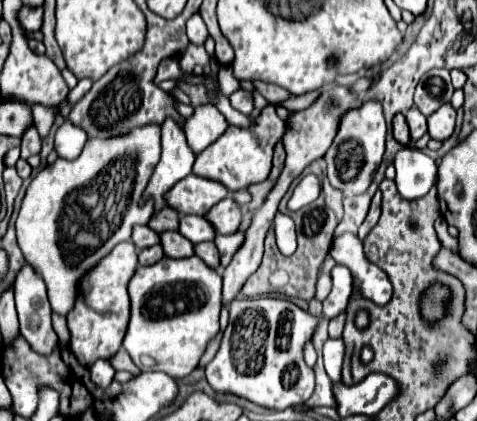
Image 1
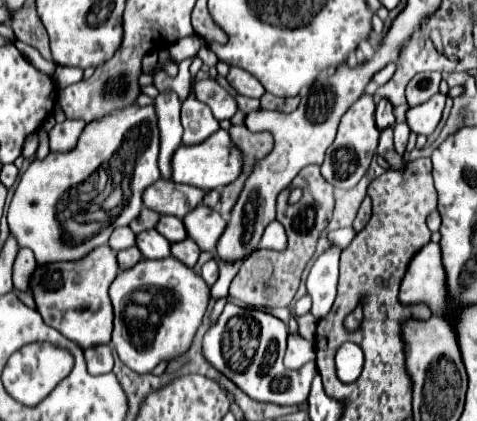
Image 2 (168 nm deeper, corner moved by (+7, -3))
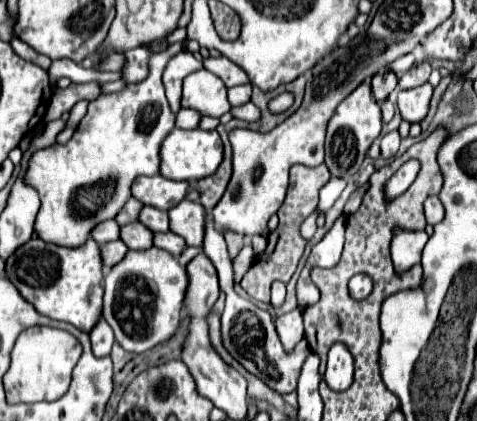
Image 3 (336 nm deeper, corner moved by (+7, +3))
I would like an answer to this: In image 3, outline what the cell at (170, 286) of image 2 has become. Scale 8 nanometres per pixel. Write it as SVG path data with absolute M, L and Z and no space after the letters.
M165 249L127 251L125 259L105 277L103 319L111 325L115 341L129 353L145 353L169 341L181 321L187 285L189 275L185 267L181 267L171 253L165 253Z

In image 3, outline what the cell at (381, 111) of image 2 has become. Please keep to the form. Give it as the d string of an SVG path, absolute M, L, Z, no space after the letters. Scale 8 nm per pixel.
M389 71L383 73L383 75L373 77L373 95L375 95L375 99L379 103L383 103L395 87L397 87L397 77L393 73L389 73Z

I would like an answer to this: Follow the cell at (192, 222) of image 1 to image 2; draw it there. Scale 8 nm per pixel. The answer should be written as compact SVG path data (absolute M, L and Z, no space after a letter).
M161 215L159 221L157 221L157 225L155 225L155 229L157 229L165 239L169 239L171 243L181 241L181 239L187 239L185 227L183 227L181 219L171 217L171 215Z

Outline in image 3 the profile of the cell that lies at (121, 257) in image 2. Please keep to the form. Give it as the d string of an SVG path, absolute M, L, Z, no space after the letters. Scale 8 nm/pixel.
M111 241L109 245L103 245L101 247L101 257L103 257L103 265L105 269L111 269L115 263L119 263L125 253L127 253L127 245L123 241Z

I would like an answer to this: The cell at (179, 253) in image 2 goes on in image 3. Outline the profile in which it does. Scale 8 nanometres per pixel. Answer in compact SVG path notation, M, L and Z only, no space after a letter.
M167 231L167 233L155 233L155 247L161 247L165 251L169 251L175 259L179 259L179 255L183 253L183 249L187 247L185 241L181 241L181 237L177 237L177 233Z

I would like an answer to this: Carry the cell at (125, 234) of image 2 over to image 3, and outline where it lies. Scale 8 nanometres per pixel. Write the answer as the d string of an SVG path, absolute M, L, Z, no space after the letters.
M103 221L99 223L93 231L91 231L91 237L99 243L99 245L105 245L109 241L117 241L121 239L121 227L117 225L117 221Z

